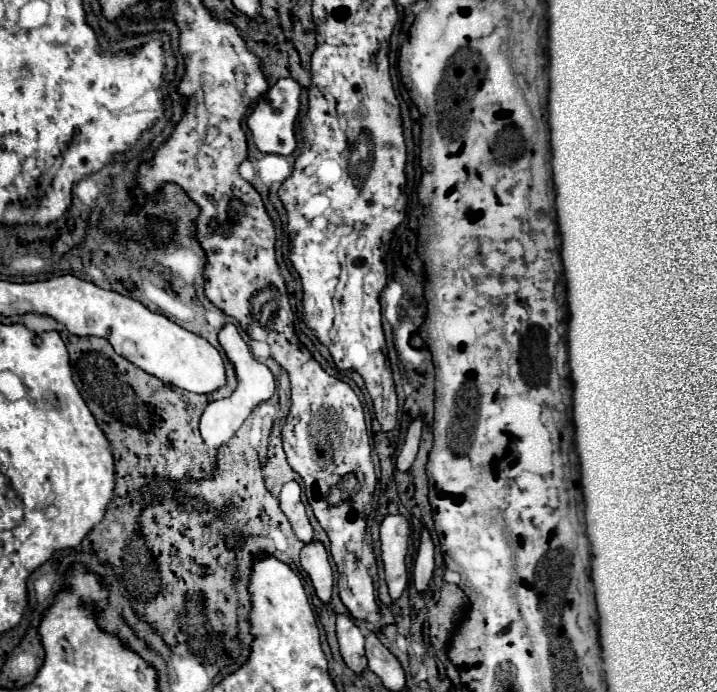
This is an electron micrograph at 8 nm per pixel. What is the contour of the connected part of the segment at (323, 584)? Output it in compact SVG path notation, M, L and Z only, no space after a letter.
M312 541L308 545L304 545L304 549L300 551L300 565L302 569L310 575L316 595L328 603L330 595L332 595L332 569L328 563L328 553L324 549L322 543Z

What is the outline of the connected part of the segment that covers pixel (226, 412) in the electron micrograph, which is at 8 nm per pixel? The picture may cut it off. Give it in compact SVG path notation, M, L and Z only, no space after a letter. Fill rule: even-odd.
M232 323L224 325L224 327L220 329L220 333L218 333L218 341L220 341L220 345L224 347L226 357L228 357L228 359L232 361L232 365L234 365L236 377L238 377L238 379L244 379L244 383L240 383L238 389L236 389L230 397L218 399L218 401L210 401L206 409L204 409L204 413L202 413L202 417L200 417L199 431L202 439L204 439L208 445L224 445L226 441L230 441L230 437L232 437L232 435L236 433L236 429L244 423L244 419L250 415L250 411L252 411L258 403L270 399L272 393L274 393L274 389L276 389L276 385L274 385L274 375L270 373L270 369L268 369L266 365L258 363L258 361L252 357L250 349L248 349L248 345L242 341L242 337L240 337L236 325L232 325Z

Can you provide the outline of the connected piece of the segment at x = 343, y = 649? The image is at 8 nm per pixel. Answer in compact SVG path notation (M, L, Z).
M338 615L336 633L338 633L340 653L344 657L344 663L356 675L364 673L368 669L368 661L366 661L366 655L364 655L364 633L346 615Z

